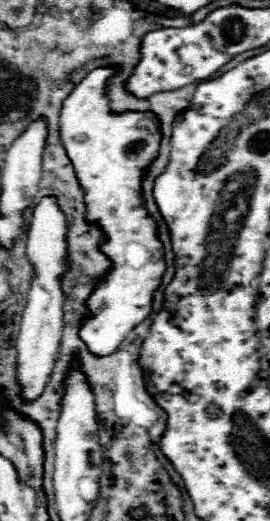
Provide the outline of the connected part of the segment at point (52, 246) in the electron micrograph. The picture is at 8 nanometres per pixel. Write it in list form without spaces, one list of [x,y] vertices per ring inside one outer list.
[[[46,195],[32,209],[32,221],[26,233],[26,257],[34,267],[34,277],[28,291],[28,303],[22,313],[24,325],[20,323],[20,333],[16,339],[18,351],[18,383],[22,385],[22,395],[32,401],[36,399],[50,379],[56,363],[58,345],[62,339],[62,271],[66,271],[66,215],[58,211],[58,203]]]

